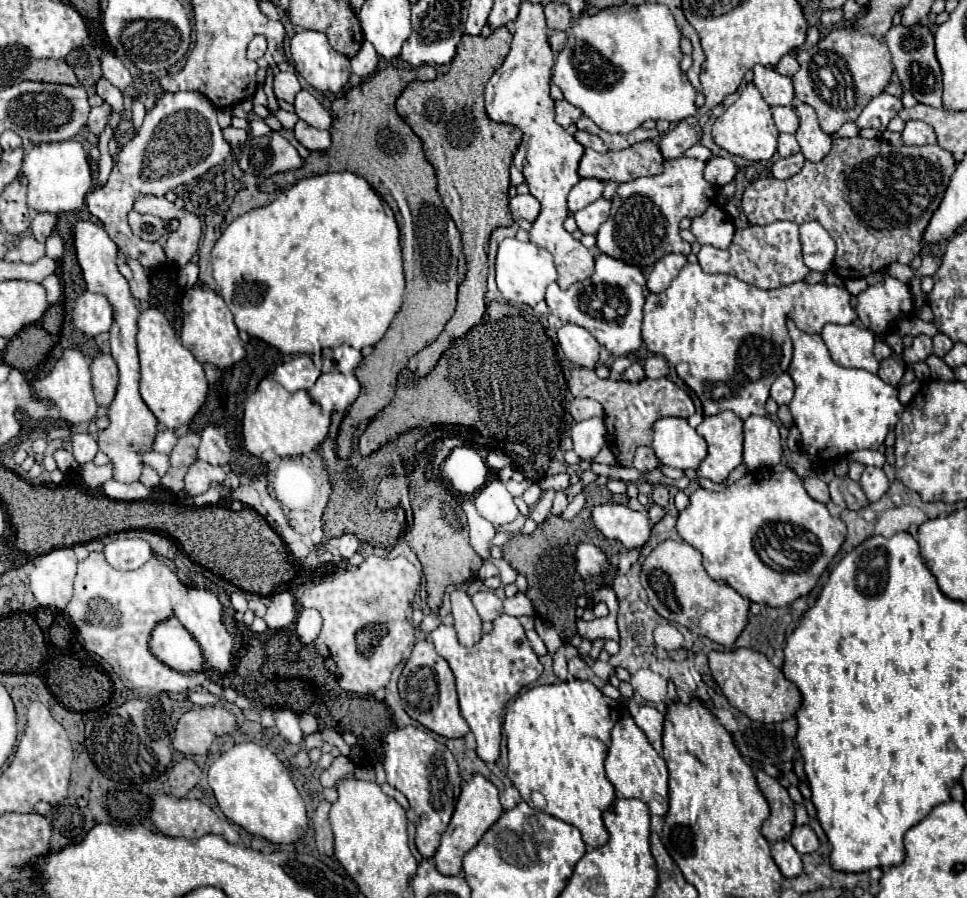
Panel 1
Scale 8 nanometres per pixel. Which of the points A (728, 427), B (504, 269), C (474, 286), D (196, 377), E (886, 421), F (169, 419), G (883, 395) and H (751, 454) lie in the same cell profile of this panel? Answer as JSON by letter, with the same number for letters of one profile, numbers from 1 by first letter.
{"A":1,"B":2,"C":3,"D":4,"E":5,"F":4,"G":5,"H":6}

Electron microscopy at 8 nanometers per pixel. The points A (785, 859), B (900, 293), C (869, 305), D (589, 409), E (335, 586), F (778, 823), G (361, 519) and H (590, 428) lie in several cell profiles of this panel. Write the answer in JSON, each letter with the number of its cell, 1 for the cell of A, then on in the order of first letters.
{"A":1,"B":2,"C":2,"D":3,"E":4,"F":5,"G":6,"H":7}

